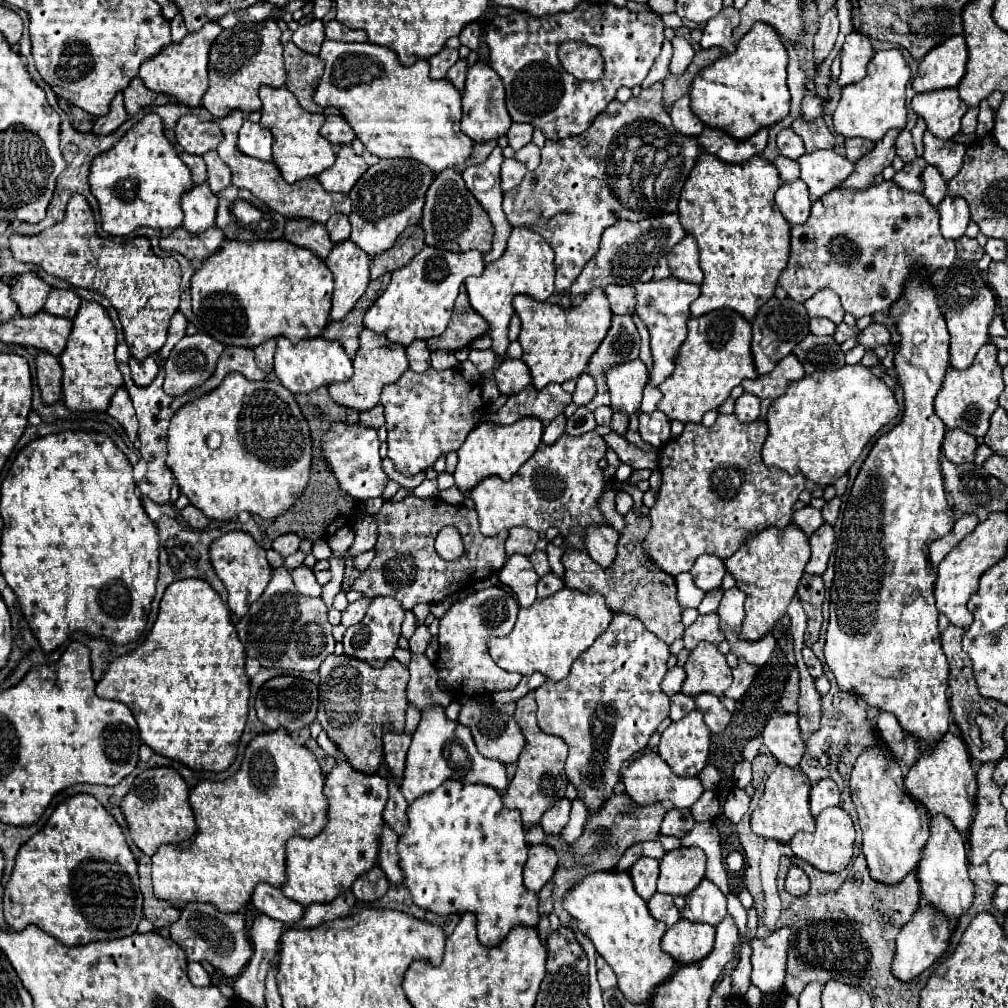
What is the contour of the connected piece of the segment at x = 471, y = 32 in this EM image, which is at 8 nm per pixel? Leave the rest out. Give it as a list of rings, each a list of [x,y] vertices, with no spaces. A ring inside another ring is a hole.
[[[471,22],[469,26],[465,26],[465,28],[461,30],[459,40],[461,40],[461,44],[463,44],[463,46],[467,46],[469,50],[477,50],[477,44],[479,44],[479,34],[481,34],[479,24],[477,24],[477,22]]]

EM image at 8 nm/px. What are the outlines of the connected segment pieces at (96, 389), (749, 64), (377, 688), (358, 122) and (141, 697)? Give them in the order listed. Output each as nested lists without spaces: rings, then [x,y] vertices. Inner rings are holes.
[[[83,300],[77,316],[73,318],[73,330],[67,338],[67,346],[59,356],[63,368],[63,402],[69,410],[107,410],[111,396],[123,384],[123,376],[115,364],[115,336],[117,332],[107,310],[99,302]]]
[[[753,24],[753,28],[739,40],[733,54],[721,56],[711,66],[703,68],[691,86],[691,106],[697,118],[713,128],[725,130],[729,136],[735,136],[737,140],[745,140],[753,136],[759,128],[771,126],[779,120],[783,120],[789,114],[789,90],[787,90],[787,50],[781,44],[781,36],[769,26],[769,24]]]
[[[331,654],[319,668],[319,712],[317,720],[323,730],[339,744],[345,758],[365,774],[375,774],[383,762],[381,736],[387,730],[405,728],[407,696],[405,688],[409,682],[409,670],[395,658],[389,658],[383,668],[371,668],[365,660]]]
[[[325,40],[319,52],[325,62],[323,76],[315,90],[315,104],[319,106],[335,106],[343,114],[343,118],[351,124],[355,136],[363,142],[365,150],[375,154],[377,158],[409,158],[425,164],[431,172],[439,174],[447,168],[457,168],[467,164],[473,154],[473,140],[461,132],[461,92],[453,88],[453,84],[443,80],[431,80],[429,62],[419,58],[413,64],[405,66],[399,62],[399,56],[371,42],[365,44],[349,44]]]
[[[185,578],[185,580],[177,580],[177,584],[169,584],[169,588],[165,590],[163,598],[161,598],[161,604],[159,604],[159,614],[157,614],[157,620],[151,628],[151,632],[147,634],[143,646],[123,654],[123,656],[117,656],[107,672],[103,674],[103,678],[97,682],[97,688],[95,688],[97,696],[101,698],[111,698],[111,700],[119,700],[123,704],[127,704],[139,724],[139,734],[141,734],[141,740],[157,754],[161,756],[167,756],[167,758],[173,758],[177,762],[183,762],[185,766],[189,766],[191,770],[211,770],[211,772],[223,772],[225,768],[229,768],[229,764],[235,760],[235,754],[237,754],[237,742],[243,734],[243,728],[245,728],[245,722],[247,722],[247,704],[249,704],[249,678],[245,674],[245,650],[243,650],[243,644],[237,636],[237,630],[231,622],[231,616],[229,616],[229,610],[227,606],[221,602],[221,596],[217,596],[217,592],[213,592],[213,588],[209,588],[209,584],[205,584],[205,580],[199,580],[199,578]]]

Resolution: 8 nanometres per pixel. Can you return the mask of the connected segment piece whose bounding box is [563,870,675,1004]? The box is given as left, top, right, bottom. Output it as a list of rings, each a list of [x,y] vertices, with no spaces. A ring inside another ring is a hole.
[[[609,870],[585,876],[563,896],[563,908],[573,916],[575,926],[591,940],[597,954],[613,968],[617,986],[629,1002],[649,1002],[655,988],[673,976],[675,960],[659,946],[667,926],[653,920],[647,902],[635,892],[629,872]]]

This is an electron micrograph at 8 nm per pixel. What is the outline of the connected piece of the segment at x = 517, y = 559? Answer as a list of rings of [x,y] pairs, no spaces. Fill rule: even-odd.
[[[513,554],[503,568],[499,570],[499,580],[509,586],[519,600],[519,606],[529,606],[535,600],[535,584],[539,580],[539,576],[533,572],[533,566],[529,564],[527,556],[523,554]]]

